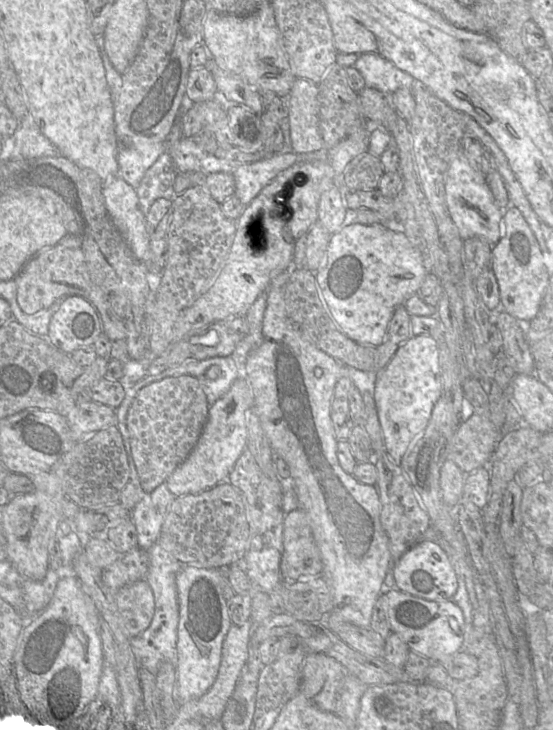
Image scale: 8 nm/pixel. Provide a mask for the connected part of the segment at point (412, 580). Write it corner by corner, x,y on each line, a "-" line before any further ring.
419,541
393,563
395,590
430,602
453,602
458,578
447,553
435,541

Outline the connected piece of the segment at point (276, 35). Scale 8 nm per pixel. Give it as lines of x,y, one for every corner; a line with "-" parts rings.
272,2
262,4
247,16
221,14
207,9
203,19
203,43
217,65
237,75
258,91
289,95
296,77
293,75
281,33
276,24

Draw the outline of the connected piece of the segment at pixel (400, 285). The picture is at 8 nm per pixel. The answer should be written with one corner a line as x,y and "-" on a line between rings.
349,220
331,235
326,265
315,273
322,299
339,331
358,344
379,347
398,306
417,294
427,274
421,252
403,232
389,230
382,223
363,225

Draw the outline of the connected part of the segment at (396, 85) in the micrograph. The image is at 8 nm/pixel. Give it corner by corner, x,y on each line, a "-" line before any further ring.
378,54
359,55
354,68
364,78
367,88
376,89
388,96
400,88
411,89
417,81

